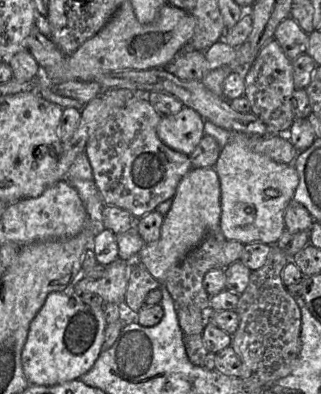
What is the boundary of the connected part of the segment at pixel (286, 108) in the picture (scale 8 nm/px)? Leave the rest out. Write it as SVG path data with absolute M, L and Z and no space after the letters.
M275 39L269 40L262 47L253 64L243 72L243 75L244 96L250 103L251 112L273 133L287 135L295 121L292 96L296 89L293 81L292 61L284 54Z

